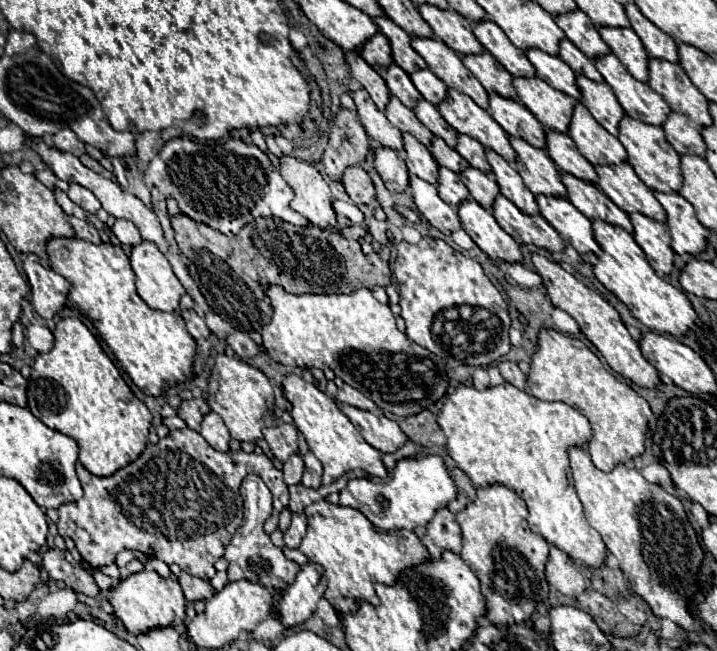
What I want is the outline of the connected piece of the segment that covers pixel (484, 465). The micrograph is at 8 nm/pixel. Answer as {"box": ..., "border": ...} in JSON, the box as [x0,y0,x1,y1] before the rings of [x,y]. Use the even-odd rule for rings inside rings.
{"box":[438,382,606,568],"border":[[[462,382],[438,412],[438,426],[448,438],[450,458],[468,474],[474,486],[500,482],[512,488],[528,506],[528,524],[534,532],[574,560],[592,568],[604,564],[606,546],[586,522],[566,454],[566,448],[586,446],[592,436],[590,422],[580,410],[564,402],[542,402],[508,382],[484,390]]]}

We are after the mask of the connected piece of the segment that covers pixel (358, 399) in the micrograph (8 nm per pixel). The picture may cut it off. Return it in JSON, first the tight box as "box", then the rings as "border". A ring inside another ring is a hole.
{"box":[336,384,380,414],"border":[[[344,384],[344,386],[338,390],[336,398],[342,400],[344,404],[348,404],[348,406],[356,406],[356,408],[362,408],[362,410],[370,410],[370,412],[376,412],[376,414],[380,412],[378,406],[376,406],[368,396],[364,396],[360,390],[356,390],[356,388],[348,386],[348,384]]]}

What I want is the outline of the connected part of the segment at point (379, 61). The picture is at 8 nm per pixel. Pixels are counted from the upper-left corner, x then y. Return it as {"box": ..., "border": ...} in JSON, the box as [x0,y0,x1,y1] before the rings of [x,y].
{"box":[360,34,392,76],"border":[[[374,34],[372,38],[368,38],[364,42],[364,46],[360,48],[360,56],[376,70],[384,76],[386,68],[392,64],[392,54],[390,54],[390,42],[384,34]]]}

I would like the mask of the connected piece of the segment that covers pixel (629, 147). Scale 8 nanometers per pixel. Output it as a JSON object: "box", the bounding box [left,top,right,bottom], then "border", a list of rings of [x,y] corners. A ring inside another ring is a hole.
{"box":[618,116,682,192],"border":[[[624,116],[618,124],[618,140],[628,152],[628,164],[634,168],[638,178],[652,190],[658,192],[678,192],[682,184],[682,172],[680,172],[680,154],[668,144],[664,130],[660,126],[644,124],[640,120],[634,120],[630,116]]]}

